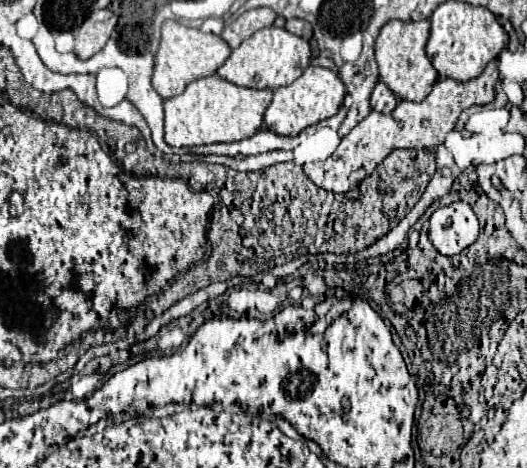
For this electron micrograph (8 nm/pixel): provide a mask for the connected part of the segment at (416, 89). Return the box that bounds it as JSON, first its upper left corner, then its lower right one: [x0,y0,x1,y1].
[376,20,438,102]

